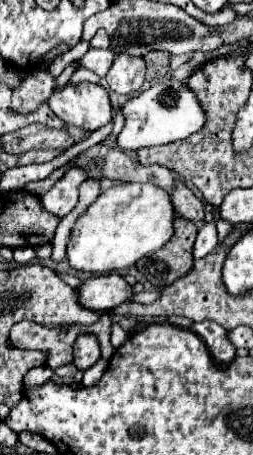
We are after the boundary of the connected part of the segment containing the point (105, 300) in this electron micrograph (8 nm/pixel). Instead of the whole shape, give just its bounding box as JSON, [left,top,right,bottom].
[79,274,133,310]

